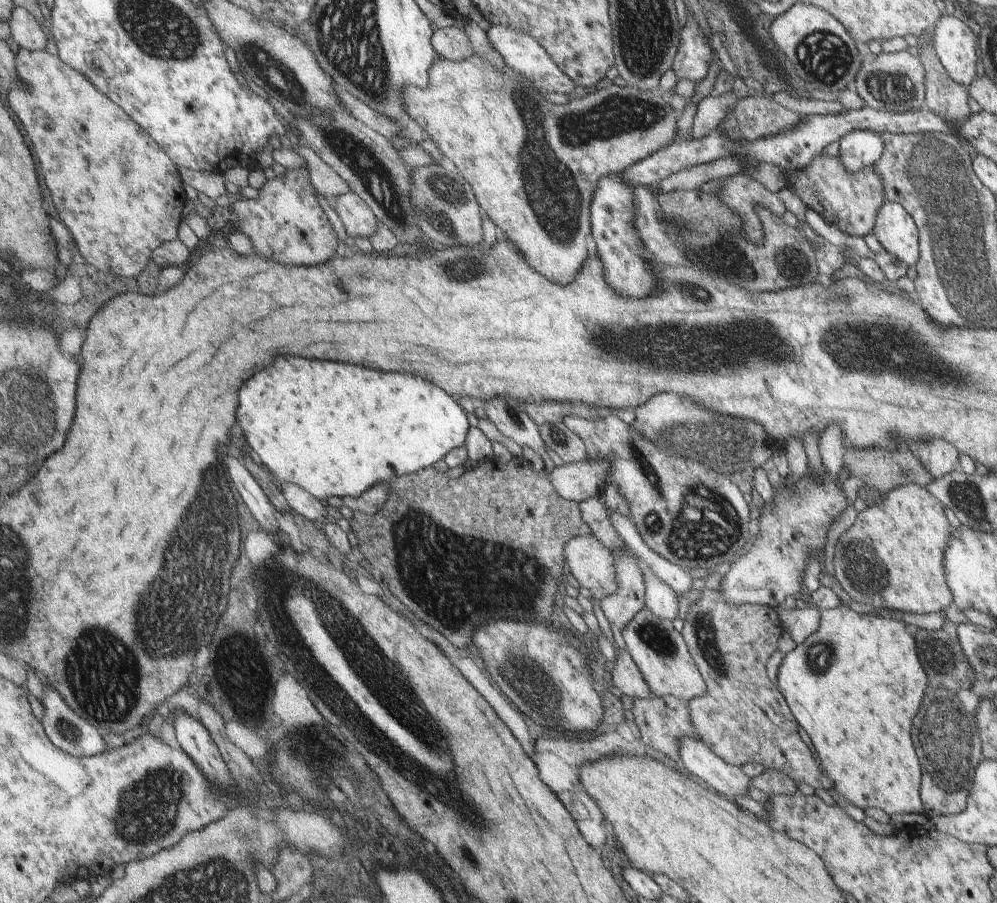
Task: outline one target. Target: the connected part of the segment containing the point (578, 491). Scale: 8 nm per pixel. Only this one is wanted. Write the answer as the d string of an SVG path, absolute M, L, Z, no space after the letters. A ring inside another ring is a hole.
M585 458L576 463L554 466L547 475L559 497L580 503L591 497L601 497L610 472L609 461Z

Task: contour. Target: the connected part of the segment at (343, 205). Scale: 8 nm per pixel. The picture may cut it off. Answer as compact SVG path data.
M353 191L330 199L330 204L339 216L347 235L368 239L375 234L378 220L367 203Z

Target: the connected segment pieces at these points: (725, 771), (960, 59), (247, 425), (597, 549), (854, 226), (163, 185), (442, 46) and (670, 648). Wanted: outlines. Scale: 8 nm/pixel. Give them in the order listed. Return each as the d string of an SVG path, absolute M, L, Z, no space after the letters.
M685 737L679 746L679 764L693 778L725 798L746 795L751 779L738 766L729 765L714 755L701 741Z
M942 14L933 28L932 48L948 77L961 86L969 86L979 59L971 30L961 20Z
M301 356L279 358L277 364L265 368L263 372L257 372L249 382L245 382L245 386L241 390L241 404L239 404L237 416L239 416L241 428L245 430L247 442L251 444L251 448L258 454L261 462L272 472L276 480L281 484L293 483L302 486L319 500L327 500L331 496L355 498L382 480L396 479L403 474L432 466L437 460L443 459L449 450L463 445L463 438L467 432L467 416L463 414L463 410L441 388L437 388L413 374L379 372L379 370L369 370L369 368L361 368L361 366L353 366L353 364L309 360L309 358L301 358Z
M591 532L568 539L565 558L579 585L605 597L616 592L615 558Z
M818 155L804 169L786 172L786 188L799 196L807 208L811 208L839 231L851 236L864 237L871 233L880 206L885 202L882 186L873 166L858 173L847 173L838 156L830 158Z
M19 46L16 54L17 76L18 81L12 84L8 90L8 103L10 108L15 112L17 118L22 122L24 129L31 134L31 144L37 150L38 160L40 162L43 178L53 194L53 200L57 202L61 220L72 234L75 234L75 240L81 254L89 264L95 264L100 273L114 273L115 277L119 275L137 276L145 270L147 262L153 259L154 252L164 242L175 240L179 236L179 224L181 224L181 214L185 210L188 194L183 188L183 180L179 174L176 162L163 150L163 147L138 123L121 108L113 99L103 94L82 72L69 66L58 54L51 54L45 49L29 50Z
M456 27L433 31L433 50L437 57L450 61L462 61L472 54L469 39Z
M642 608L621 628L625 649L639 669L649 692L653 697L672 696L684 701L705 694L706 686L695 666L683 635L675 631L671 621L660 619L649 610Z

